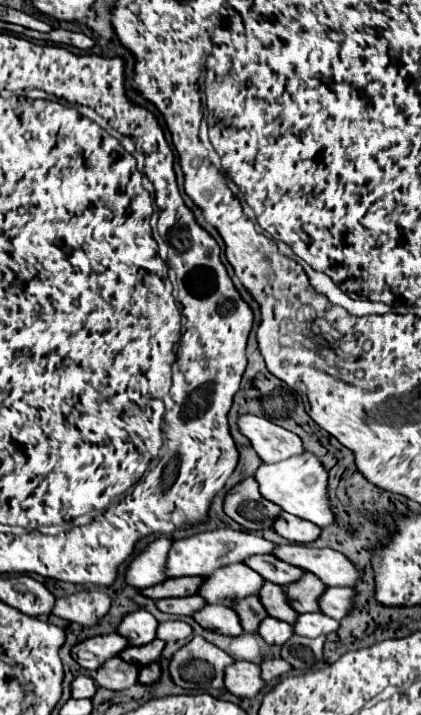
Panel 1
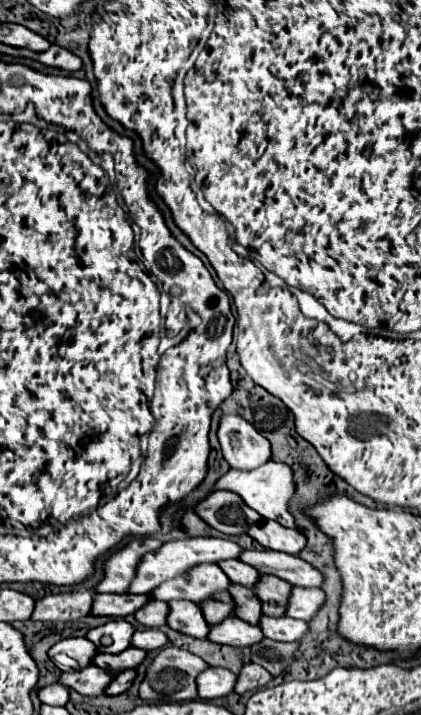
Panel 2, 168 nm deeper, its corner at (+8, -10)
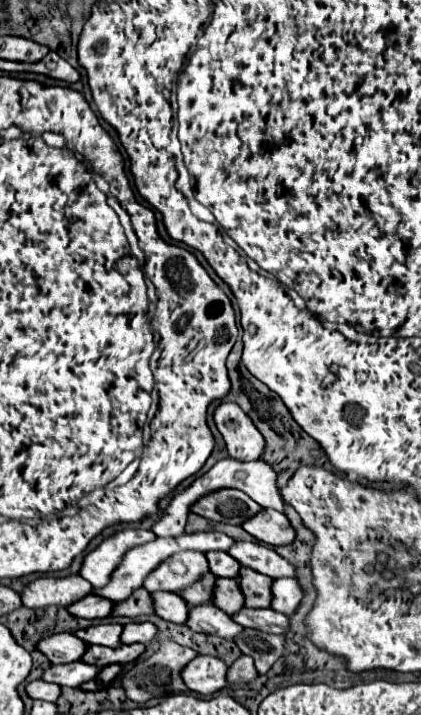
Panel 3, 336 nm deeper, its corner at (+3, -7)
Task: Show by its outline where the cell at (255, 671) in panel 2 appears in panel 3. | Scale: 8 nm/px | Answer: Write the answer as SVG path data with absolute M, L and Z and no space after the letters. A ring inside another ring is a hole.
M241 655L227 671L229 683L241 683L241 681L253 681L257 677L257 669L253 665L253 659L247 655Z

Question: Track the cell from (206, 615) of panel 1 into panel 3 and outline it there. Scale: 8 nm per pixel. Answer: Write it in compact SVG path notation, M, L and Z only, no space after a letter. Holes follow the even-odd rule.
M165 591L153 593L153 611L155 615L171 623L185 623L189 615L187 603L179 595L165 593Z

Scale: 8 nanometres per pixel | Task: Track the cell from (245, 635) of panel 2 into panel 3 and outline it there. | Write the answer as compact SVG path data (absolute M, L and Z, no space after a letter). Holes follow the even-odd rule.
M211 603L201 607L189 607L187 627L191 627L197 633L217 635L223 639L233 639L233 635L241 633L241 627L227 613L223 613Z

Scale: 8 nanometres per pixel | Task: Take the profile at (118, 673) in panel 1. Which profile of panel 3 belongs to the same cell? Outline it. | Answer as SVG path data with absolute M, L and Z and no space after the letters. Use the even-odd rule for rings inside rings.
M77 661L77 663L67 663L67 665L51 665L45 669L41 679L57 683L61 687L79 687L81 683L95 679L97 673L99 673L99 667Z

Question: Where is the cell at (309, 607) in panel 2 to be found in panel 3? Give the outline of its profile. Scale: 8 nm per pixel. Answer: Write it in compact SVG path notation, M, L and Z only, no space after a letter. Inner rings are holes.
M273 579L273 603L271 609L291 615L301 601L301 587L297 579Z

